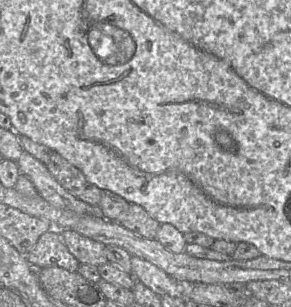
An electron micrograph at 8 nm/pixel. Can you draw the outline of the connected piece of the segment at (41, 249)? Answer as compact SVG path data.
M55 228L44 233L25 257L36 270L58 266L70 272L76 272L80 265L62 241L60 231Z

